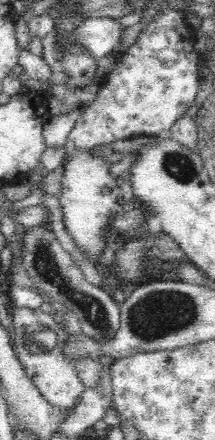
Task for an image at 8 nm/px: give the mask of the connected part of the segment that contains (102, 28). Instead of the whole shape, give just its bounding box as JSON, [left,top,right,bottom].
[69,17,125,58]

